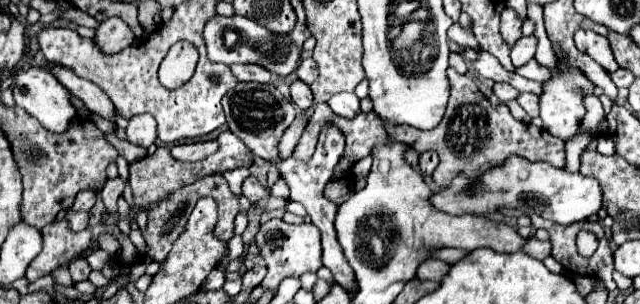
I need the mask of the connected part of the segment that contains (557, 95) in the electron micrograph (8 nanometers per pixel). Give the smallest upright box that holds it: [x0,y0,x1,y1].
[541,45,595,141]

